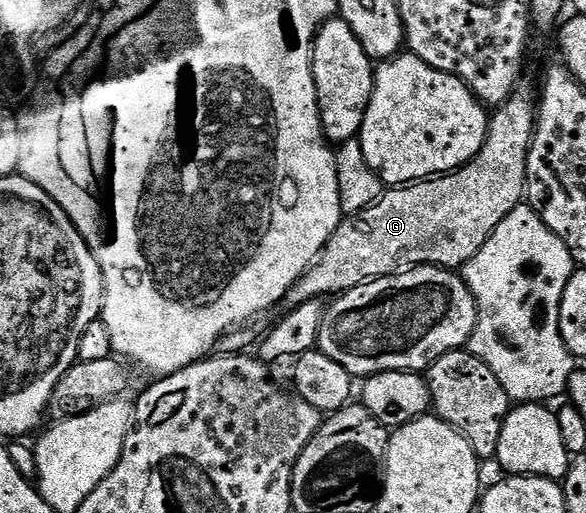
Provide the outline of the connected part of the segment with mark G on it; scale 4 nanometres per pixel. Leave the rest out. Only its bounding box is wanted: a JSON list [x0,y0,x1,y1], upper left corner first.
[287,89,539,308]

